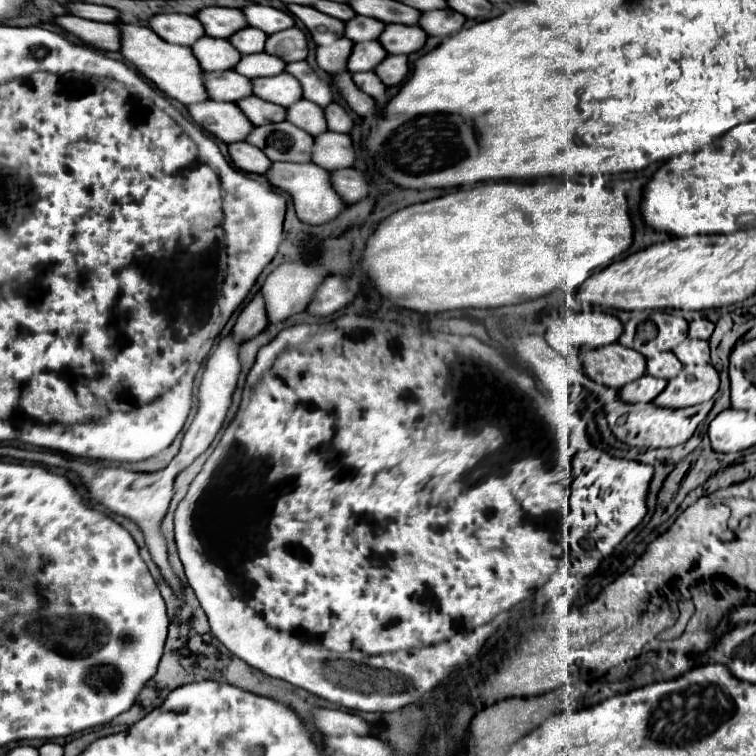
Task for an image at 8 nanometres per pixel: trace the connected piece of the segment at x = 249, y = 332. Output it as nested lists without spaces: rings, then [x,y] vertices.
[[[257,293],[241,311],[235,327],[233,327],[233,335],[239,343],[255,337],[257,333],[261,333],[267,327],[269,319],[267,319],[267,309],[265,309],[265,299],[261,293]]]

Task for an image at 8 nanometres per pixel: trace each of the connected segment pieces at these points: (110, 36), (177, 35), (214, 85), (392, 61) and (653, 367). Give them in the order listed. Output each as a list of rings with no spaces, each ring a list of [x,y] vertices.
[[[75,15],[55,17],[55,23],[65,31],[77,35],[83,43],[97,47],[101,51],[119,51],[121,49],[121,29],[117,23],[97,23],[81,19]]]
[[[181,13],[153,15],[149,19],[149,27],[167,43],[175,43],[183,47],[191,47],[197,39],[205,35],[201,23],[195,17]]]
[[[237,71],[205,73],[205,87],[213,101],[237,103],[237,101],[253,95],[251,79],[245,79],[245,75],[239,75]]]
[[[387,55],[387,59],[377,65],[375,73],[387,87],[401,85],[409,73],[409,61],[405,55]]]
[[[661,351],[647,359],[647,373],[663,379],[673,379],[681,371],[681,361],[673,351]]]

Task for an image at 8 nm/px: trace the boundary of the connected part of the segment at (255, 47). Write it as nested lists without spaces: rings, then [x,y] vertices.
[[[245,27],[243,31],[237,31],[231,35],[231,45],[241,53],[241,55],[253,55],[253,53],[263,53],[265,51],[265,41],[267,35],[261,33],[261,29],[255,27]]]

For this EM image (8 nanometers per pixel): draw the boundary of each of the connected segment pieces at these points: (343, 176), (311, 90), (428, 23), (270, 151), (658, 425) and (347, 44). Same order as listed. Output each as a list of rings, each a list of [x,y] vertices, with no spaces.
[[[345,169],[345,171],[335,171],[331,173],[331,183],[335,191],[347,199],[347,203],[359,203],[369,195],[369,181],[365,173],[357,169]]]
[[[297,61],[297,63],[289,63],[287,73],[291,73],[293,77],[299,79],[299,83],[303,85],[303,97],[317,103],[319,107],[327,107],[329,103],[333,103],[333,89],[327,81],[323,81],[311,67],[307,61]]]
[[[441,9],[441,11],[427,11],[421,15],[419,25],[425,29],[427,35],[447,37],[461,31],[465,25],[465,17],[453,9]]]
[[[269,123],[255,127],[247,143],[259,147],[271,161],[309,163],[315,139],[293,123]]]
[[[583,375],[583,385],[603,401],[603,407],[607,413],[607,423],[609,423],[613,435],[631,447],[657,449],[657,447],[683,445],[687,439],[691,439],[691,435],[695,433],[699,423],[707,417],[707,413],[713,407],[713,401],[705,401],[705,403],[699,403],[693,407],[683,407],[683,409],[663,409],[653,403],[625,403],[619,399],[617,389],[603,387],[595,381],[591,381],[587,375]]]
[[[341,37],[331,45],[317,47],[317,65],[331,75],[347,71],[347,59],[351,55],[351,49],[353,41],[349,41],[347,37]]]

